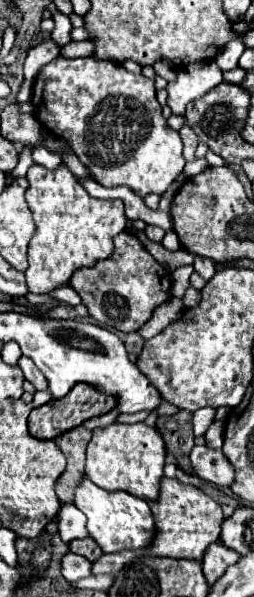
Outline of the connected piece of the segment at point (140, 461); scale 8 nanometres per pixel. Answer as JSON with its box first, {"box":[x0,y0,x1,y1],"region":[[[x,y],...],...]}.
{"box":[86,422,166,500],"region":[[[144,422],[120,424],[92,430],[92,440],[86,450],[86,474],[90,480],[106,490],[126,490],[144,500],[156,500],[160,478],[164,476],[166,444],[162,434]]]}

